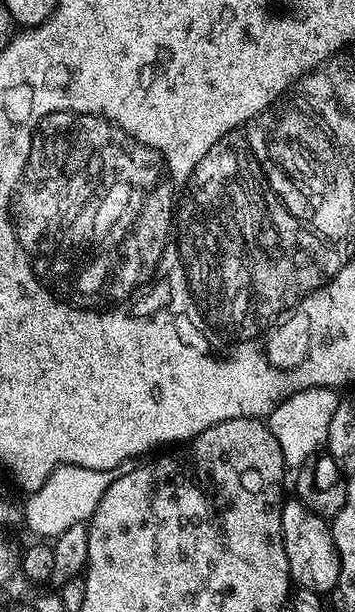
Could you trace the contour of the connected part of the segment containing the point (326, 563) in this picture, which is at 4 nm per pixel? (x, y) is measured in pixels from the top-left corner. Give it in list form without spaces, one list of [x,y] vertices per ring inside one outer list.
[[[287,499],[283,502],[281,527],[292,582],[309,593],[327,595],[330,589],[332,592],[339,584],[339,552],[335,550],[328,518],[317,516],[297,499]]]

